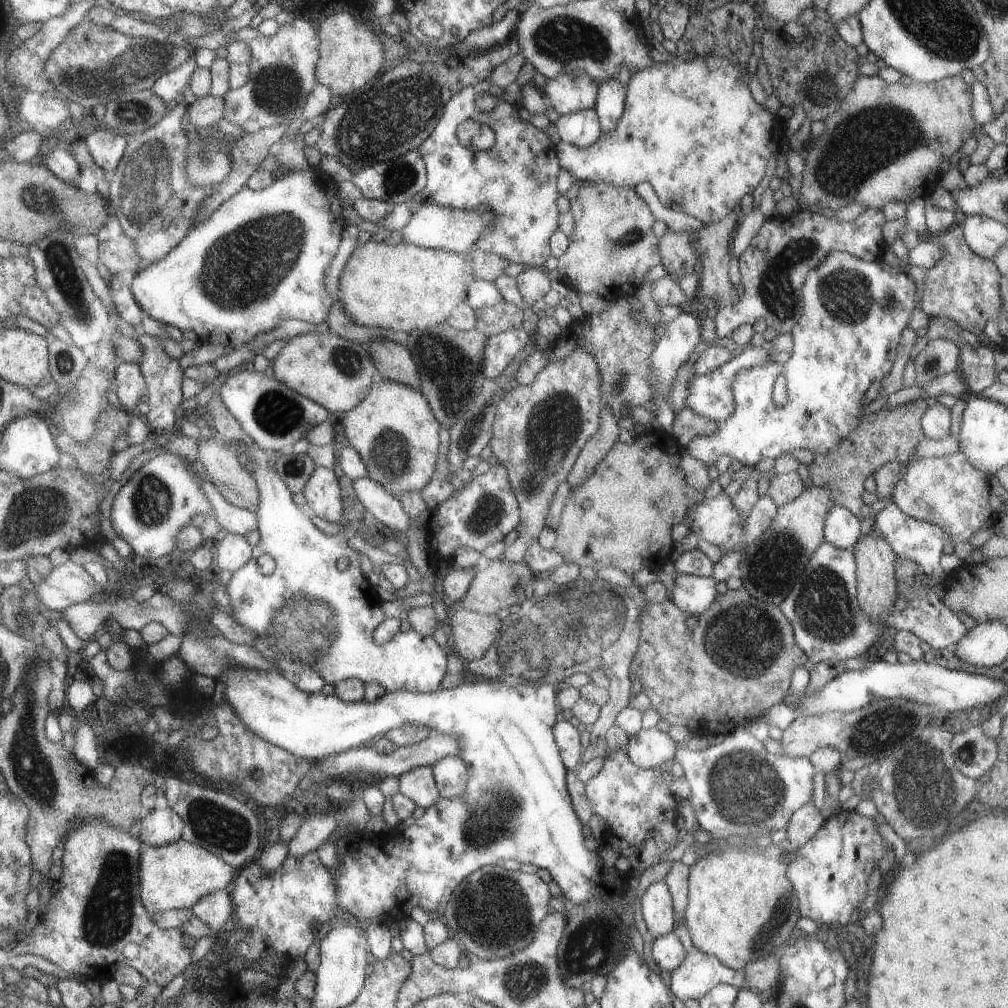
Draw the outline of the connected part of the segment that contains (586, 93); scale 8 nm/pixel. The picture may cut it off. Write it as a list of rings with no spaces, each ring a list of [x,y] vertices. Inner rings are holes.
[[[559,74],[540,88],[557,115],[569,115],[593,109],[598,86],[584,75]]]

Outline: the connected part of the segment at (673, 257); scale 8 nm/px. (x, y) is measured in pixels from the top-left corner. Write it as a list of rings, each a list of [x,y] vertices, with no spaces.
[[[665,230],[658,239],[659,263],[669,278],[686,276],[695,268],[697,254],[692,248],[692,234]]]

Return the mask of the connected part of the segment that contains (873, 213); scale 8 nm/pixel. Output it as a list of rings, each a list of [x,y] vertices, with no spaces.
[[[799,208],[786,216],[765,219],[757,234],[751,238],[749,246],[743,250],[738,257],[740,286],[743,289],[741,299],[733,307],[725,307],[718,310],[713,318],[715,322],[715,340],[727,337],[737,326],[741,324],[752,325],[756,320],[763,320],[766,328],[771,328],[777,335],[790,333],[793,326],[797,323],[802,312],[802,293],[801,288],[806,275],[816,268],[832,251],[842,251],[853,257],[868,262],[878,262],[885,250],[885,243],[882,238],[881,230],[887,220],[884,218],[881,209],[865,208],[855,220],[851,222],[841,222],[831,218],[821,216],[820,212]]]

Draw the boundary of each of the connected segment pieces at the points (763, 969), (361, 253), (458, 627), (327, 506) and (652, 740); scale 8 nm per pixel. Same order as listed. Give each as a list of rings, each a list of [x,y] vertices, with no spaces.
[[[768,955],[758,960],[749,962],[743,969],[743,979],[740,984],[741,989],[748,989],[755,993],[761,993],[772,987],[778,980],[778,958],[779,955]]]
[[[401,241],[399,244],[367,242],[361,249],[355,248],[339,278],[339,294],[347,313],[355,323],[367,327],[384,327],[411,334],[419,328],[446,323],[449,316],[468,300],[470,286],[476,279],[495,281],[504,275],[510,263],[501,256],[478,249],[467,255],[432,247],[421,247]]]
[[[457,604],[450,619],[455,654],[466,663],[482,657],[491,646],[491,642],[497,638],[497,616],[464,610]]]
[[[319,466],[302,491],[309,513],[325,521],[338,522],[343,516],[343,494],[339,478],[331,468]]]
[[[659,727],[640,729],[630,738],[623,752],[634,766],[655,769],[672,761],[677,744]]]

